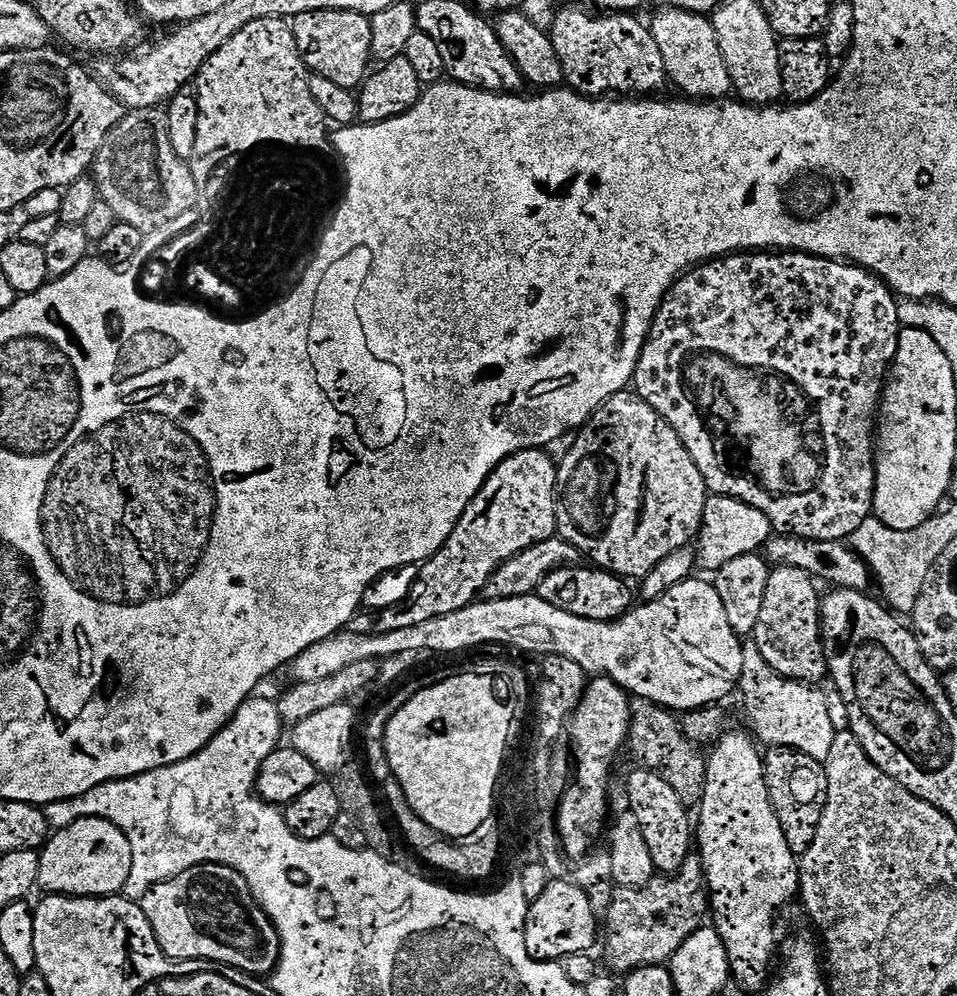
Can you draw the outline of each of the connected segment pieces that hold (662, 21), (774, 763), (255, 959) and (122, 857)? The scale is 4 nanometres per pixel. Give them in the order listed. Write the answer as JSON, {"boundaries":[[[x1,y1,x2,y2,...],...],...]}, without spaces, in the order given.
{"boundaries":[[[664,8,650,20,650,27,658,50,662,50,664,75,685,92,681,92,685,97,696,102,720,102,733,95,732,79,707,15]],[[774,748,763,753,764,781,774,814,782,826,786,846,790,846,793,856,799,858,809,850,814,840,815,830,822,818,824,803,828,797,827,776,821,761,810,758,790,748]],[[199,864,190,870,186,870,182,874,178,874,174,878,164,880,161,884,156,884,152,889,139,900,141,910,146,914,146,918,152,924,154,930,154,938,161,948,171,960,211,960,213,964,225,964,227,968,238,968,241,972,247,972,249,976,257,978,267,977,275,972,277,964,280,962,280,935,276,933,276,927,272,925,272,920,265,914,264,909,260,907,260,903,256,901,256,897,252,894,252,887,244,883,244,876,238,874,238,870,234,870,225,864]],[[89,816,74,822,68,828,61,828,49,839,40,852,40,871,38,884,48,894,61,896,114,896,123,893,124,883,130,874,132,855,130,842,109,820,100,820,97,816]]]}

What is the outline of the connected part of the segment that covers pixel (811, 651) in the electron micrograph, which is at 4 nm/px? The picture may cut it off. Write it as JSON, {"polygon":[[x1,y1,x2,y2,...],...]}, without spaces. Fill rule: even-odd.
{"polygon":[[777,567,768,577,766,598,754,633,756,649,773,672,785,680,799,680,809,686,826,676,824,646,820,638,822,596,816,593,816,586,817,581,800,569]]}

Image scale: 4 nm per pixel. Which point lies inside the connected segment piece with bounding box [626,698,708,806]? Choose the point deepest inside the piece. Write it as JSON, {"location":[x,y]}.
{"location":[656,739]}

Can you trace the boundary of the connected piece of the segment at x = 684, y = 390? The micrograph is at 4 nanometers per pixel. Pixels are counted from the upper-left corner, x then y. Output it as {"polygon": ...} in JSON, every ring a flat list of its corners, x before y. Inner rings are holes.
{"polygon":[[744,250,739,254,729,254,723,258,709,260,689,268,684,275,679,276,674,283,669,285,668,292,665,293,664,299,651,317,651,320,650,327,656,332,672,334,672,336,670,336,670,342,662,342,662,340,658,342,660,348,656,348,656,354,654,354,654,370,664,370,664,364,660,362,662,350,672,352,668,364,670,364,670,368,674,368,674,370,678,368,678,374,672,376,672,380,676,380,676,382,672,382,672,384,678,384,678,386,676,386,676,392,672,394,672,400,670,400,670,422,668,425,680,435,680,441,686,446,690,458,694,458,698,470,704,476,704,481,706,482,709,493,717,496,732,496,736,500,741,500,750,506,754,506,754,510,762,510,762,514,766,514,766,518,772,523,773,533,781,536,797,536,800,539,806,540,839,540,844,542,854,534,854,530,858,530,858,526,862,526,862,522,866,522,870,519,873,515,876,502,874,433,878,428,878,409,886,387,886,377,889,375,893,360,896,359,898,338,900,337,900,329,902,327,900,319,898,318,897,297,894,295,892,289,889,288,879,276,872,275,867,268,862,268,859,264,849,264,843,260,827,260,824,256,812,256,809,252],[716,414,720,414,720,440,714,440,714,438,710,438,710,434,708,434,708,424,710,424,710,420,712,420]]}

